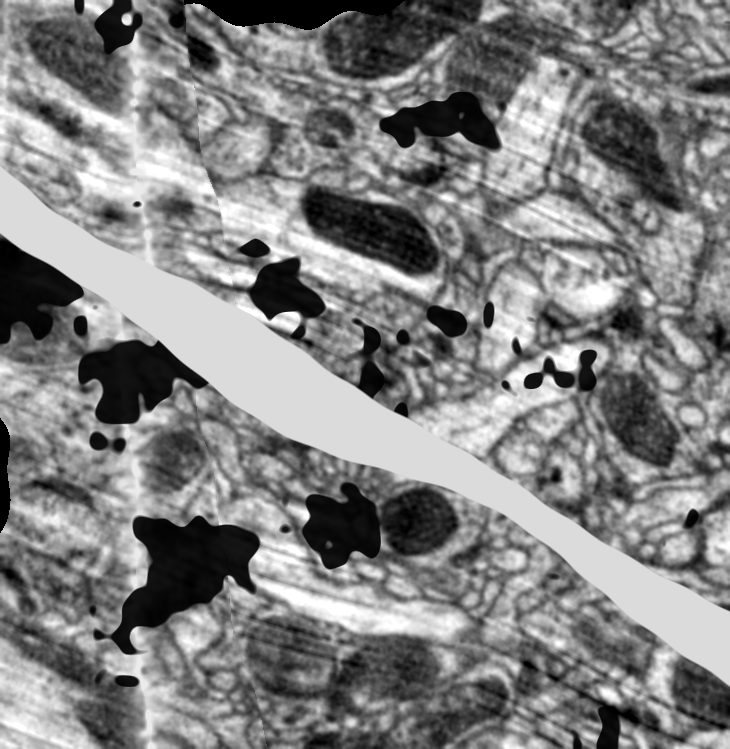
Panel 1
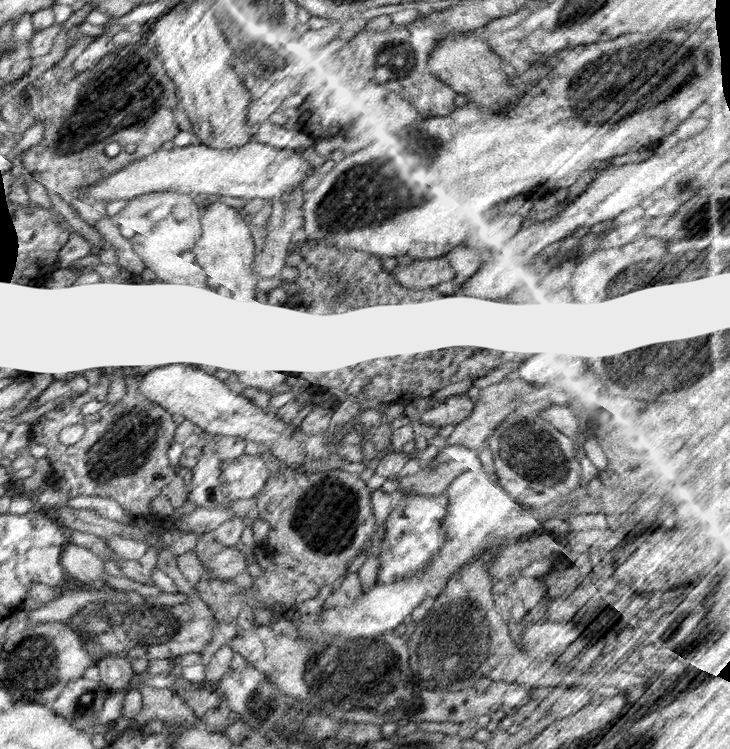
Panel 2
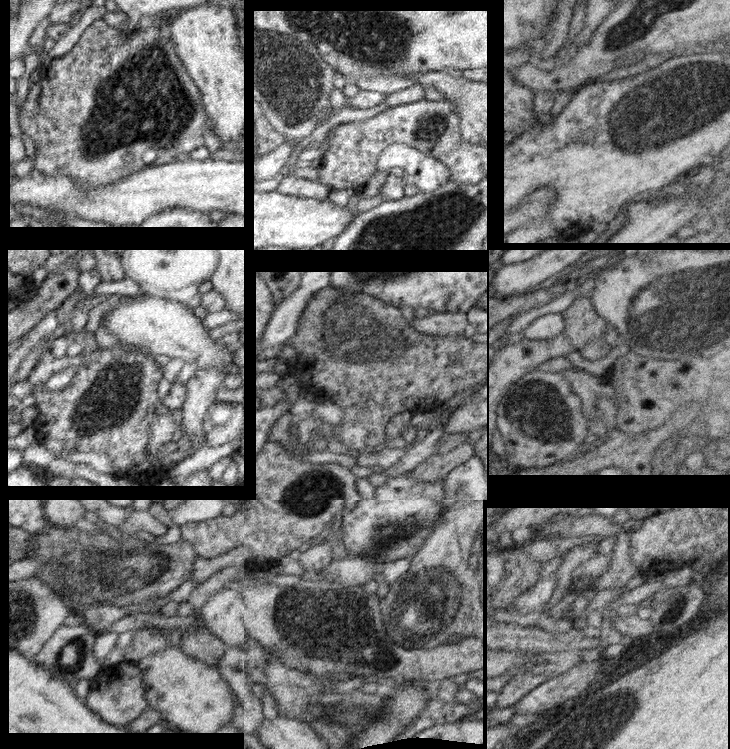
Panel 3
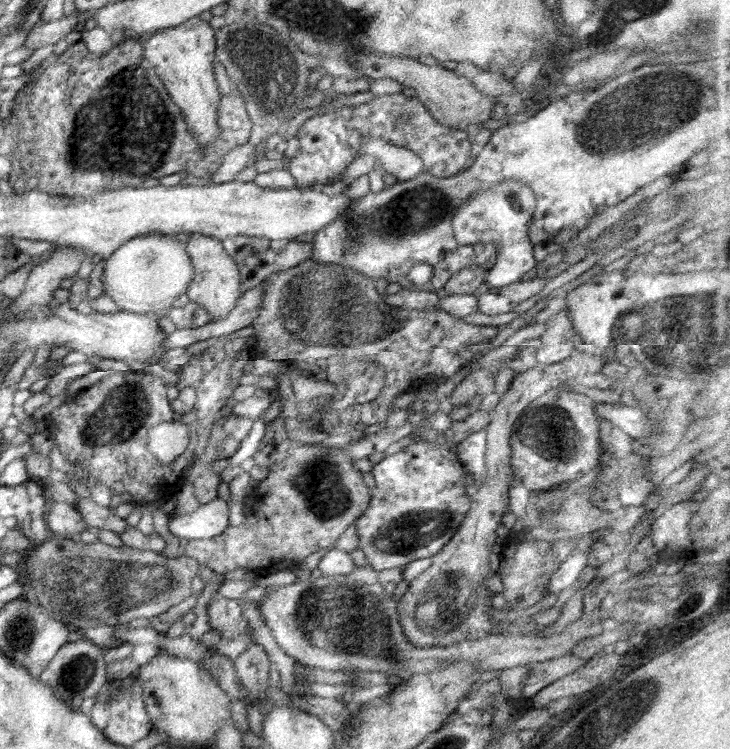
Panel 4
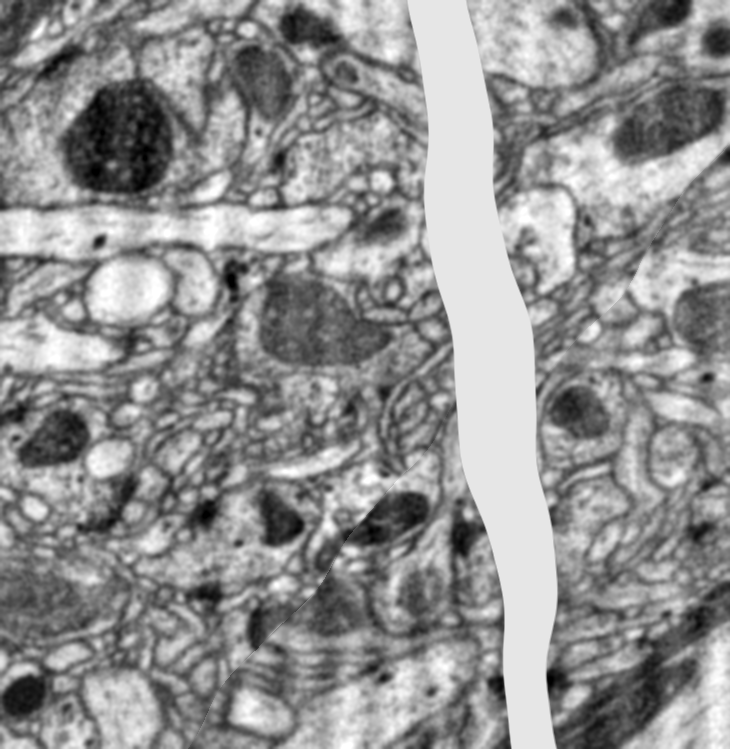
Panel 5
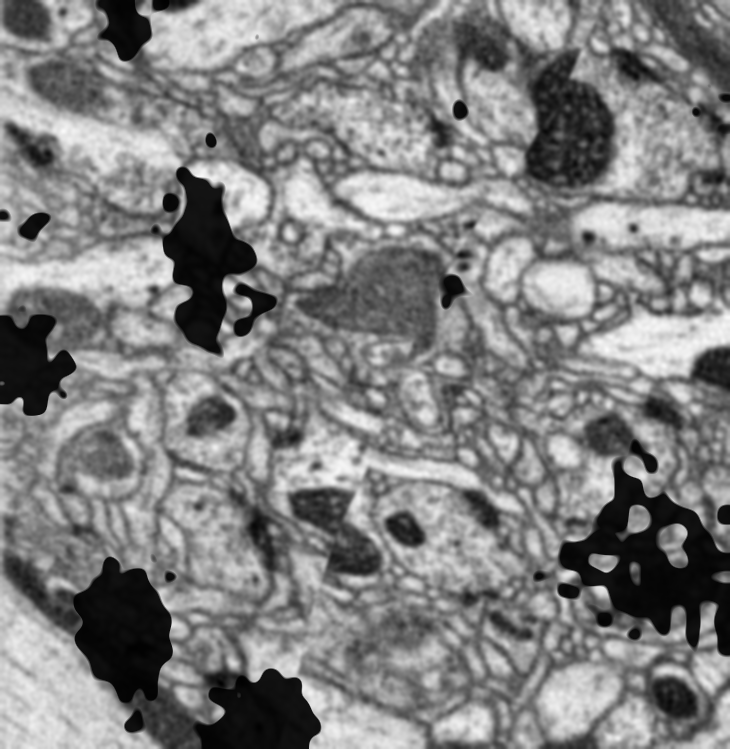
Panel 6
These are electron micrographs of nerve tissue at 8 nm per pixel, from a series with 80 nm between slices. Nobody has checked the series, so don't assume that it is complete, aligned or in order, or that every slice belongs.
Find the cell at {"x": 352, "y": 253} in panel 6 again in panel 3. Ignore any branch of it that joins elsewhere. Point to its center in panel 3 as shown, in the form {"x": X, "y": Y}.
{"x": 353, "y": 349}

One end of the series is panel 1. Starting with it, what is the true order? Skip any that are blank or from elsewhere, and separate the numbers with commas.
1, 2, 3, 4, 5, 6

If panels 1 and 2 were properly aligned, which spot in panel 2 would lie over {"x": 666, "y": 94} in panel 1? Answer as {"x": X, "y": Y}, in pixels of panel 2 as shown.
{"x": 67, "y": 58}

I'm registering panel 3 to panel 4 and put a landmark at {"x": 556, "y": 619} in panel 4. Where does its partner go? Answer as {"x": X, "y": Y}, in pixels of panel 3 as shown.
{"x": 538, "y": 628}

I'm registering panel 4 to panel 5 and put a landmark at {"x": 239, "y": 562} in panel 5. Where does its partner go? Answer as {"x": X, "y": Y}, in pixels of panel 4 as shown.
{"x": 289, "y": 543}

